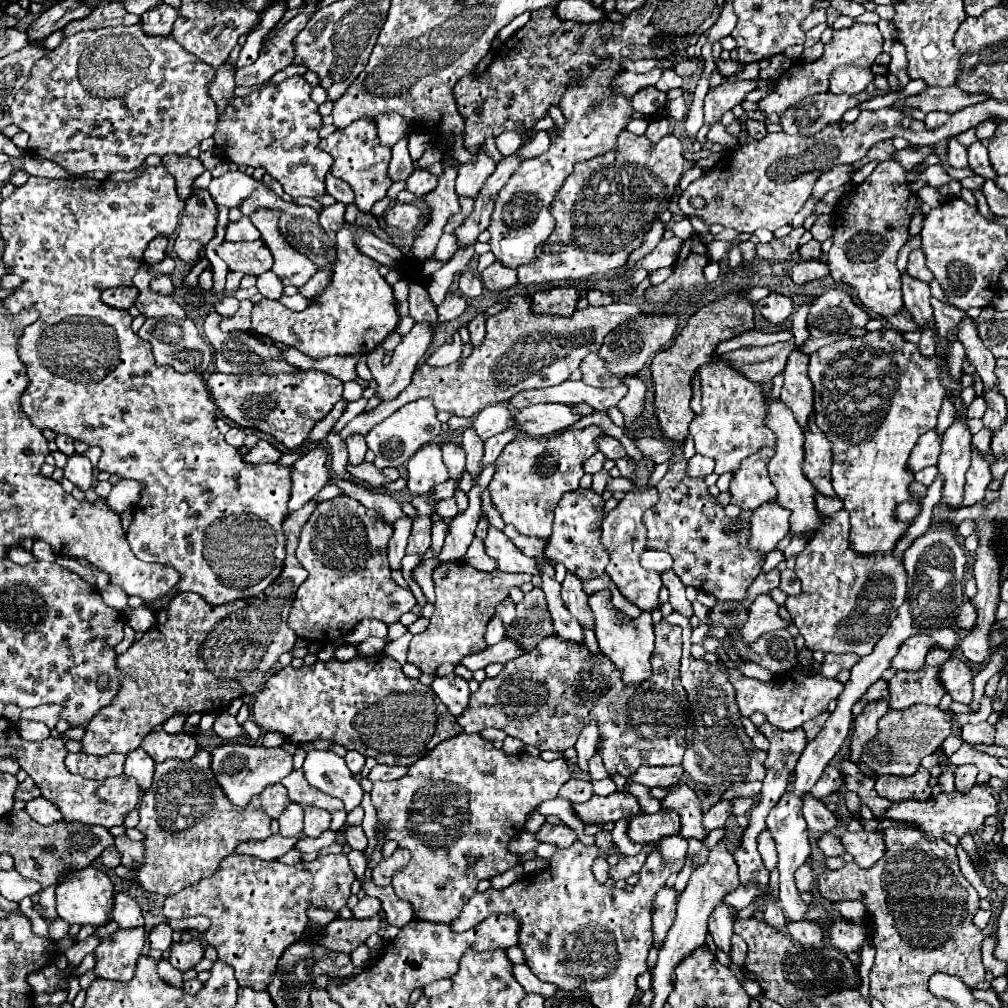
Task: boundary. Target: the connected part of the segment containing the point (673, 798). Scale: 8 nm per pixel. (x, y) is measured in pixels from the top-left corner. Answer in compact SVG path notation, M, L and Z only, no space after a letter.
M677 782L667 788L665 798L659 800L663 810L675 810L681 818L681 836L683 838L697 838L703 840L707 836L707 830L701 824L701 802L695 796L695 792L683 784Z

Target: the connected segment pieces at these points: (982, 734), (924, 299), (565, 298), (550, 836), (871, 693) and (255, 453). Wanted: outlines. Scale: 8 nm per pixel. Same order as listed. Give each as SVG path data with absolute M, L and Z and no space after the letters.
M981 722L981 724L965 724L961 738L967 744L993 744L993 736L995 736L995 726L989 722Z
M907 272L901 276L903 278L903 304L905 308L913 314L913 320L923 328L925 324L933 324L933 308L929 304L929 284L907 276Z
M549 288L535 292L531 296L531 310L535 314L571 316L575 312L577 300L579 300L579 290L575 288Z
M563 822L561 824L543 824L541 830L537 832L537 838L541 842L553 842L559 848L567 848L577 840L577 832Z
M877 680L877 682L875 682L875 684L873 684L873 686L859 698L859 702L853 706L853 716L857 718L869 702L877 702L877 700L885 700L885 702L891 700L889 682L885 682L885 680Z
M259 440L251 450L249 454L245 456L247 462L255 462L255 464L265 464L265 462L277 462L281 458L281 452L269 444L267 440Z

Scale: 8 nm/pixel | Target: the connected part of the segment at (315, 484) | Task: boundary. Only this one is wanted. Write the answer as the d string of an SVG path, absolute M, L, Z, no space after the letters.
M315 448L311 452L307 452L301 460L297 460L293 466L293 476L291 476L291 500L289 500L289 512L295 512L299 510L305 502L309 502L321 488L323 484L329 480L329 472L327 472L327 466L325 466L325 460L327 460L327 454L323 448Z

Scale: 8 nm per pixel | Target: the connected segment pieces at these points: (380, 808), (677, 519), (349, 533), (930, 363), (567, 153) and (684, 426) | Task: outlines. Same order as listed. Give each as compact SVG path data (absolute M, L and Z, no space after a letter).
M461 732L457 736L453 736L451 740L443 740L439 746L435 746L427 756L423 756L421 760L417 760L411 768L409 768L409 774L399 778L399 780L393 780L393 782L373 782L373 790L371 790L371 802L377 810L377 826L375 826L375 840L379 838L385 838L385 840L395 840L401 848L407 848L411 852L411 860L409 864L395 872L393 880L391 880L391 886L397 894L397 898L405 900L411 904L413 908L413 914L415 918L419 920L431 920L431 922L453 922L463 906L469 902L469 898L475 894L475 888L479 884L479 880L483 878L493 878L497 874L503 874L507 870L511 870L515 864L519 864L519 854L513 854L509 852L509 840L513 836L517 836L523 826L525 826L525 818L529 812L535 810L535 806L539 806L543 800L549 800L549 798L558 797L559 790L571 778L571 772L569 772L569 766L563 758L557 758L553 762L545 762L541 758L535 758L535 756L529 756L525 752L519 752L519 754L513 754L513 756L507 756L503 750L497 750L489 740L481 738L479 734L467 734L467 732Z
M685 460L671 462L669 472L659 482L657 504L649 508L643 516L643 522L647 526L647 548L669 552L675 560L673 572L683 580L685 586L693 586L697 590L713 594L717 600L745 600L747 588L759 576L765 556L759 556L759 552L751 552L751 548L747 546L749 524L741 518L727 518L723 506L709 494L703 478L689 478L685 474L685 466Z
M339 496L337 500L321 502L317 506L317 510L303 526L297 546L297 558L309 572L307 580L295 592L295 600L289 612L289 626L299 638L305 638L307 642L329 644L343 638L357 626L357 622L365 618L377 618L385 624L391 624L415 606L415 596L411 594L411 590L401 588L391 578L391 570L387 568L387 542L391 538L391 532L393 528L389 524L383 524L383 520L375 516L375 512L363 508L349 496Z
M893 328L867 332L863 338L851 338L847 342L847 348L841 342L833 342L811 354L809 374L815 386L815 424L823 430L833 448L833 488L851 516L851 550L859 554L889 552L907 530L907 524L895 518L895 508L899 502L915 500L909 490L909 484L915 480L915 474L907 466L909 454L919 436L935 428L941 410L945 388L939 372L943 358L923 356L917 344L905 342Z
M603 60L595 66L595 72L587 80L579 80L579 76L573 76L571 88L565 92L559 104L567 118L567 124L559 128L561 134L551 138L551 148L545 154L533 160L525 160L499 192L487 230L491 232L491 252L505 266L519 268L535 260L537 244L545 242L555 226L547 204L551 202L551 196L555 196L559 184L563 184L563 180L573 172L573 166L615 148L617 134L625 130L633 114L627 96L613 96L607 92L619 72L620 64L615 64L613 60Z
M735 292L723 296L721 300L715 300L703 308L699 308L687 322L687 326L681 330L677 340L671 344L671 348L659 352L651 362L651 378L655 388L655 416L659 422L661 432L667 440L681 446L687 440L689 424L695 418L695 412L691 410L689 402L693 396L693 384L691 378L697 372L701 364L711 360L715 356L715 348L745 330L753 328L753 306L749 300L737 298Z

